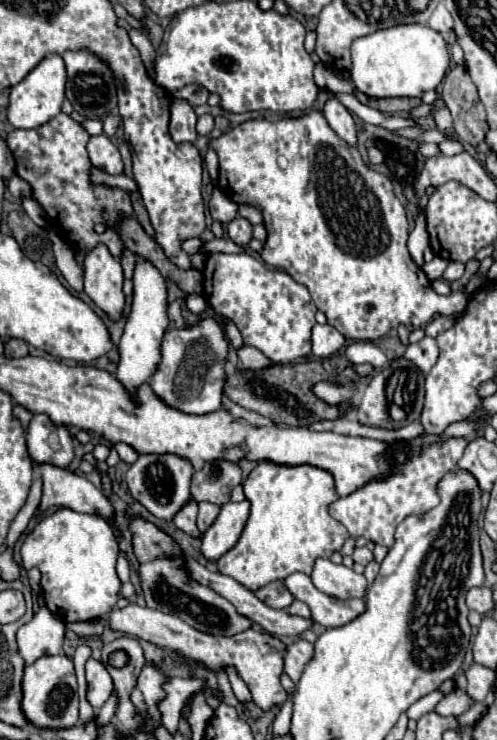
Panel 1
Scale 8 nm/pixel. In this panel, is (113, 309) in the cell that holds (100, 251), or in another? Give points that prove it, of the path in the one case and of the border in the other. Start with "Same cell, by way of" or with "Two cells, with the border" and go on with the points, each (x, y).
Same cell, by way of (108, 268), (103, 280), (113, 295)

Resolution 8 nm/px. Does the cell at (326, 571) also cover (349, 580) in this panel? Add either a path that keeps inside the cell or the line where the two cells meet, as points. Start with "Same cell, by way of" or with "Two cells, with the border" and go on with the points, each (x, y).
Same cell, by way of (338, 577)

